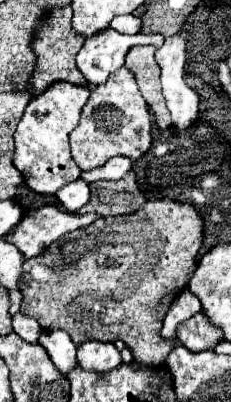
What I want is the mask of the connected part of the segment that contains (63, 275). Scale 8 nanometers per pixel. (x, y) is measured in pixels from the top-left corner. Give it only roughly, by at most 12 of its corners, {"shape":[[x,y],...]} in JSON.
{"shape":[[193,204],[97,218],[25,260],[21,312],[75,344],[173,350]]}

